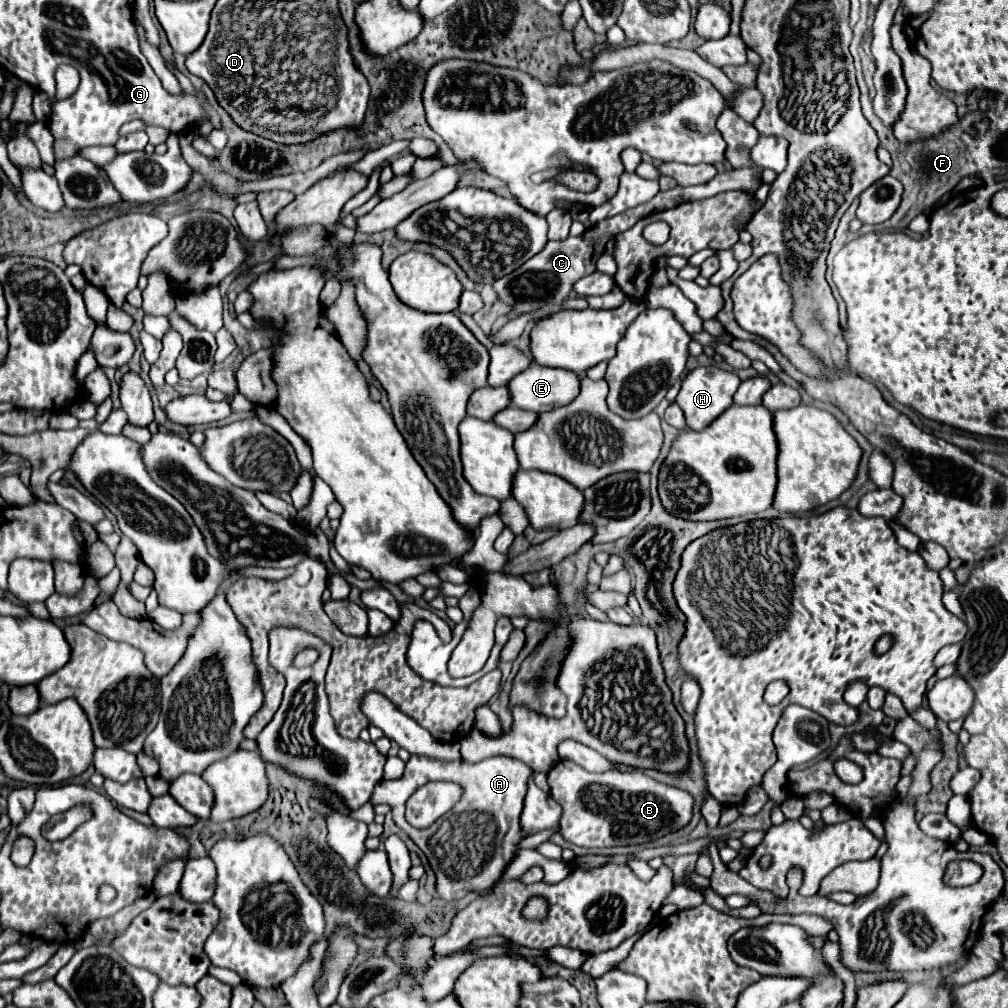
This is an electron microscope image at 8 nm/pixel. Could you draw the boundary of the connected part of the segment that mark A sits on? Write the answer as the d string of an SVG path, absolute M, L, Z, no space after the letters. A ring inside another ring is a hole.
M411 756L405 772L397 780L383 780L373 790L373 804L389 804L395 824L407 832L407 836L425 852L429 864L437 876L439 898L459 900L469 890L483 892L491 888L505 866L511 862L517 850L517 842L523 838L519 828L519 816L523 810L523 798L527 792L527 780L533 770L511 756L493 756L489 760L469 764L443 762L427 756ZM431 780L451 780L463 786L463 798L429 828L417 830L407 824L403 808L407 798L423 784Z

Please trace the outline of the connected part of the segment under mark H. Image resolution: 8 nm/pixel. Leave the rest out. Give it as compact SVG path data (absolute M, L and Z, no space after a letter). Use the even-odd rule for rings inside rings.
M707 366L707 368L695 368L691 370L683 382L681 382L681 392L677 394L677 404L681 406L681 410L685 412L685 420L687 426L691 430L703 430L705 426L709 426L719 414L723 414L731 404L733 404L733 394L737 392L741 380L737 378L735 372L727 372L721 370L717 366Z

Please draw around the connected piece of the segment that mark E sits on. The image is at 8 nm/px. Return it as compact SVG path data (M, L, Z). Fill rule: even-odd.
M535 364L515 376L507 388L515 408L539 414L569 404L579 394L579 376L571 370Z

